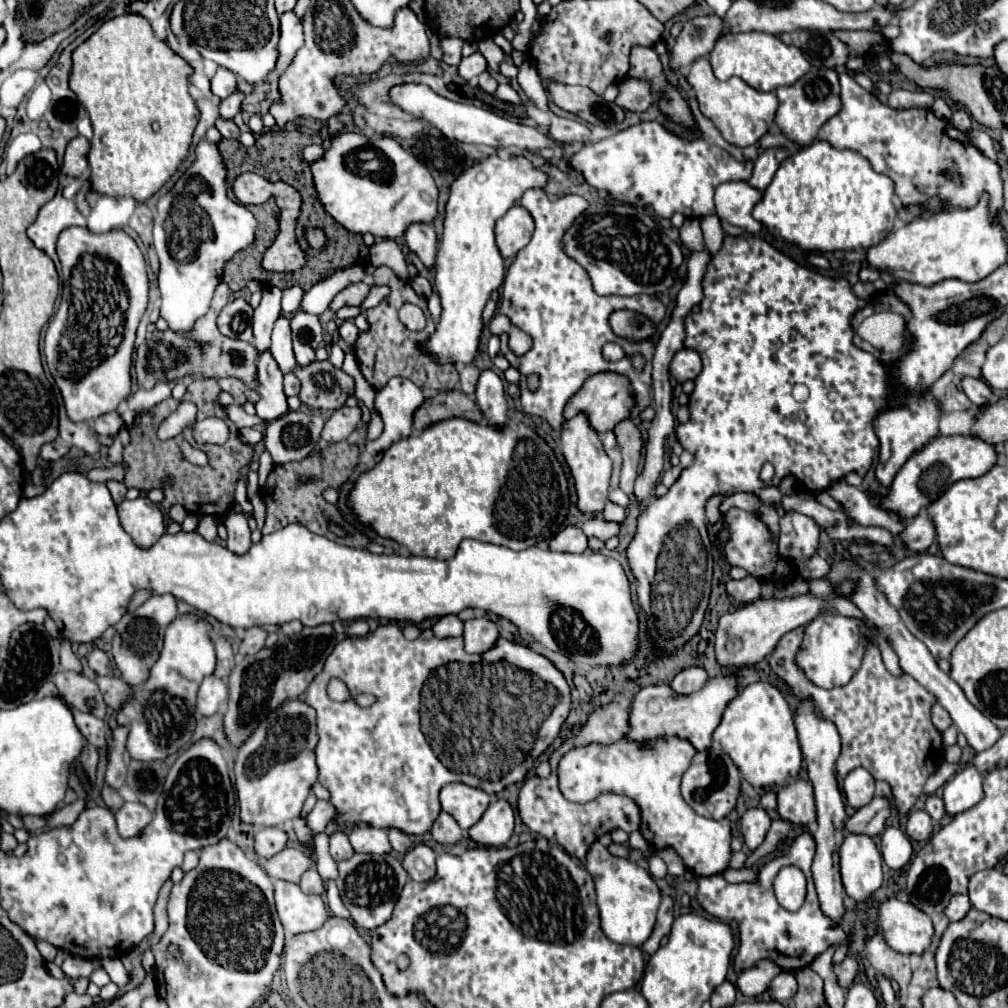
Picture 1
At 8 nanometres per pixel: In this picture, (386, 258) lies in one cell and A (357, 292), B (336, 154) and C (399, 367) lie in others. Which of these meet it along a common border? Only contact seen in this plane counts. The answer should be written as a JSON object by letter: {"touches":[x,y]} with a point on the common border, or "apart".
{"A":"apart","B":{"touches":[389,238]},"C":{"touches":[393,271]}}

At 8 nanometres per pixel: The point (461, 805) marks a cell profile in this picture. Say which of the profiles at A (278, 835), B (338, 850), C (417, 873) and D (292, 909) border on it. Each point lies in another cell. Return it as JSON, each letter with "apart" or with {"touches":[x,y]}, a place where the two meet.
{"A":"apart","B":"apart","C":"apart","D":"apart"}

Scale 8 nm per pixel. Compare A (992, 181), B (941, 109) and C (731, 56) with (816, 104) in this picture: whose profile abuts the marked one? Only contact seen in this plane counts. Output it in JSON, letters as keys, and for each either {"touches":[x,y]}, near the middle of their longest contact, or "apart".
{"A":{"touches":[837,111]},"B":"apart","C":{"touches":[794,82]}}

